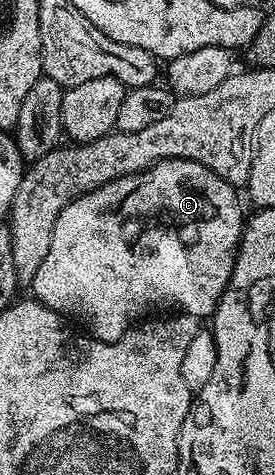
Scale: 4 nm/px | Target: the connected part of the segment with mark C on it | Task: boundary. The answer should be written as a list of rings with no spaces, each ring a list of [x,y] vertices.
[[[161,160],[150,168],[145,168],[143,172],[137,172],[131,176],[117,176],[115,180],[100,186],[95,192],[84,193],[68,206],[64,206],[64,210],[60,210],[60,214],[56,218],[52,230],[52,246],[48,246],[48,254],[44,257],[44,262],[40,262],[40,270],[36,270],[32,281],[33,299],[48,306],[63,318],[69,318],[71,321],[79,320],[83,324],[81,327],[89,335],[93,336],[95,340],[103,340],[106,344],[120,339],[135,322],[157,313],[154,312],[157,308],[177,310],[179,313],[199,318],[209,317],[217,308],[219,298],[226,292],[238,254],[238,245],[242,242],[244,216],[242,220],[242,208],[238,205],[238,196],[234,192],[237,192],[235,185],[220,178],[213,168],[204,166],[200,162]]]

